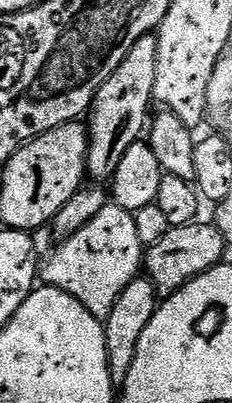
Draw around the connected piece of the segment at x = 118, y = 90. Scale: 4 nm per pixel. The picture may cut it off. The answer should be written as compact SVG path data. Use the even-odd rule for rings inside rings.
M150 35L139 39L139 43L135 43L135 47L127 51L127 59L123 59L123 63L115 67L111 79L107 79L103 87L99 87L87 114L89 130L87 173L94 182L112 182L115 171L119 167L119 159L123 159L127 147L142 140L147 129L147 118L150 116L149 104L154 104L155 101L153 88L155 87L156 70L157 38ZM145 116L147 116L146 121Z

